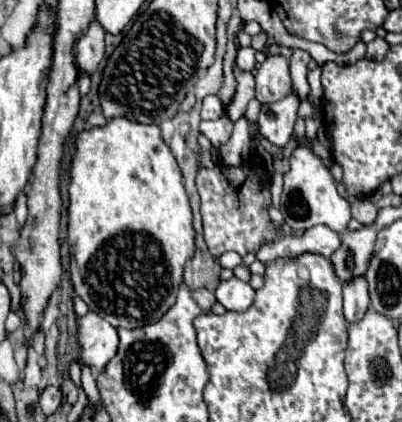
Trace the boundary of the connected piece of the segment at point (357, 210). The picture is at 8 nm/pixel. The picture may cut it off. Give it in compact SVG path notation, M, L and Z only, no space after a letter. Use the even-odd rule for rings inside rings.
M357 199L353 205L351 205L351 213L353 217L363 223L363 225L371 225L377 217L377 207L369 201L369 199Z

